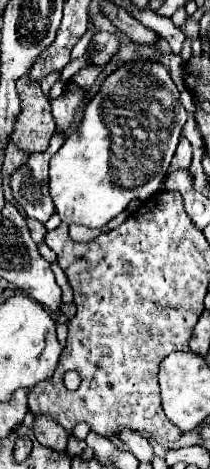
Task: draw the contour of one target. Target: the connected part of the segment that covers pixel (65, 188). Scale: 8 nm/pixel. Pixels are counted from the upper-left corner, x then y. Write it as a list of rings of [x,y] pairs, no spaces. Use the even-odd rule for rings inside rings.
[[[141,59],[119,65],[87,103],[79,127],[51,157],[49,187],[61,221],[97,229],[125,211],[129,201],[149,199],[159,189],[157,181],[163,181],[167,173],[185,121],[187,111],[165,65]],[[111,131],[115,131],[115,139],[111,139]],[[113,165],[161,165],[161,177],[141,181],[141,185],[129,189],[113,177]]]

